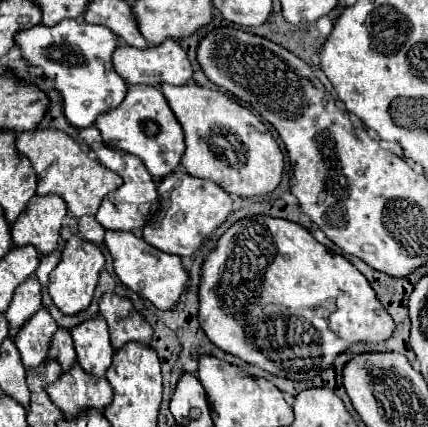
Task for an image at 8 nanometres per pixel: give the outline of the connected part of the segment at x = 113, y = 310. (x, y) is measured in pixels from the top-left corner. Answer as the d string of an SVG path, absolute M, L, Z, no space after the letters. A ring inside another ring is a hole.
M105 294L99 304L101 316L107 320L111 346L123 348L129 342L149 344L153 338L153 328L143 320L143 316L133 308L129 298L121 298L117 294Z

